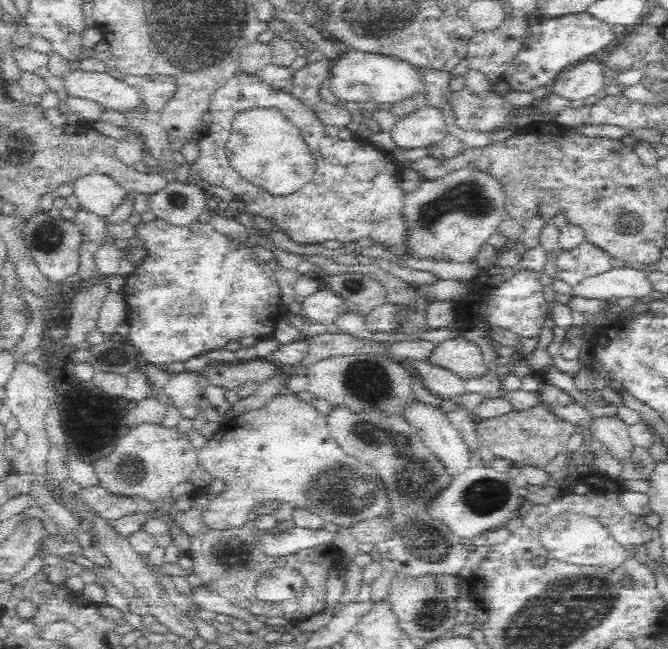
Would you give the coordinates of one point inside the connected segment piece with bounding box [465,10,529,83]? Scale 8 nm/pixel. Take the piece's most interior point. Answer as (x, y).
(490, 53)

